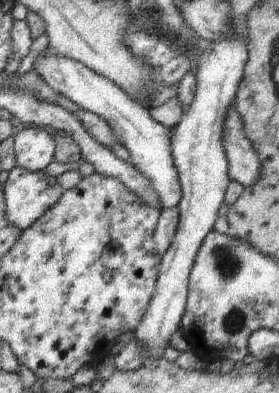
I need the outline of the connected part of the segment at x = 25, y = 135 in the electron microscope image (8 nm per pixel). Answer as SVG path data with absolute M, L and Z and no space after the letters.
M24 128L14 136L18 167L32 172L44 171L55 160L53 136L42 128Z

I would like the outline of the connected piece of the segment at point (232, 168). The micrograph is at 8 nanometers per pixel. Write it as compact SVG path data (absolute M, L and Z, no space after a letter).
M234 102L225 114L221 143L228 159L230 180L239 182L243 187L253 185L260 174L261 164L252 143L246 138L243 122Z

